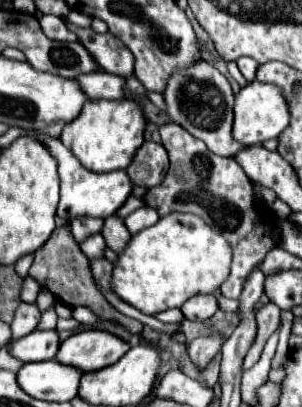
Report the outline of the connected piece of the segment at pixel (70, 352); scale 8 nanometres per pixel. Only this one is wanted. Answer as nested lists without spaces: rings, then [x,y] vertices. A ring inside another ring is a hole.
[[[83,330],[63,340],[55,358],[61,364],[81,368],[83,372],[93,372],[115,364],[129,348],[131,346],[125,340],[109,332]]]

